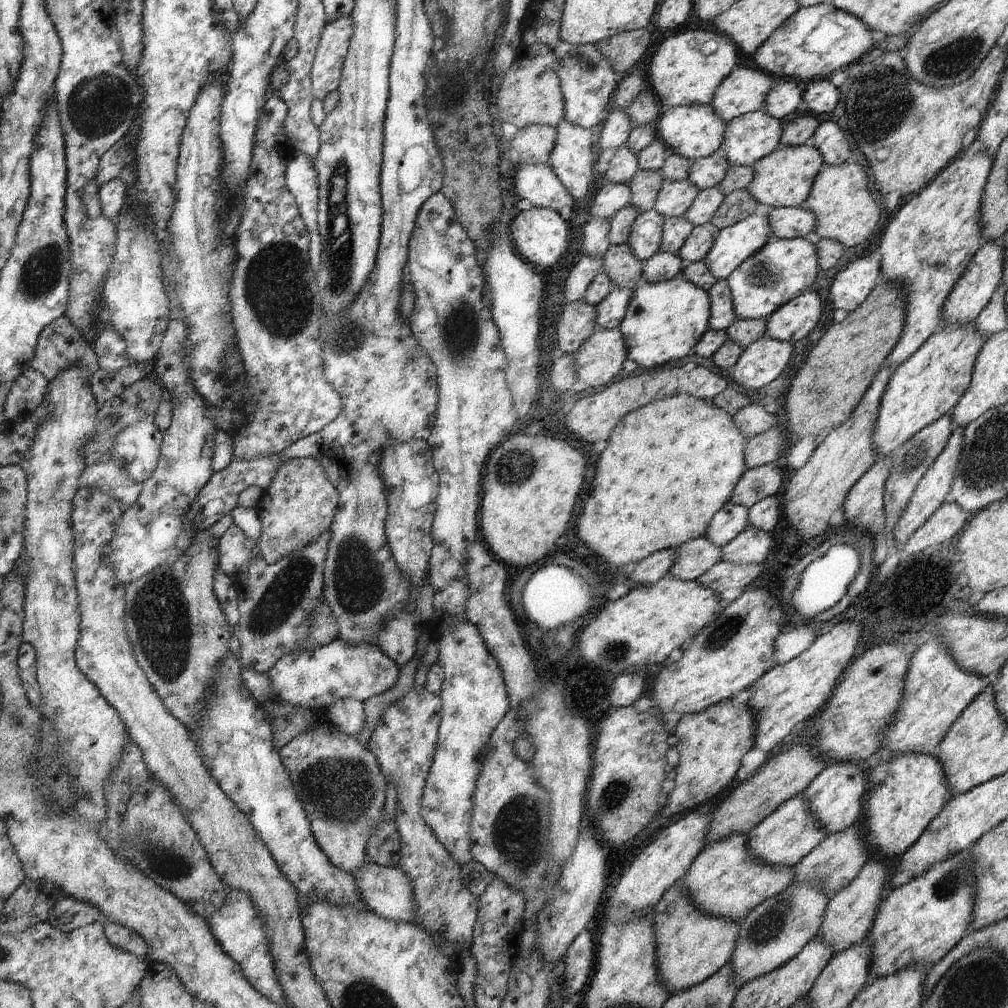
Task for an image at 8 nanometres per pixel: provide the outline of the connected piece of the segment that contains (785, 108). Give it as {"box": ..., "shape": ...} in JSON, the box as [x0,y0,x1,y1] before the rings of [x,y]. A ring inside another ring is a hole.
{"box":[764,80,803,120],"shape":[[[778,80],[766,98],[764,110],[777,120],[782,120],[786,115],[794,113],[798,104],[803,102],[803,91],[803,86],[794,80]]]}

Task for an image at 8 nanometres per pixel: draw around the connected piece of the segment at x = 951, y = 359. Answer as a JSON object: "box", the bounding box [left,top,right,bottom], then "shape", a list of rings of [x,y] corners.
{"box":[872,320,987,459],"shape":[[[976,320],[954,327],[946,324],[902,365],[895,366],[874,426],[872,446],[876,459],[894,454],[914,434],[951,413],[969,388],[976,358],[986,341],[987,336],[976,330]]]}

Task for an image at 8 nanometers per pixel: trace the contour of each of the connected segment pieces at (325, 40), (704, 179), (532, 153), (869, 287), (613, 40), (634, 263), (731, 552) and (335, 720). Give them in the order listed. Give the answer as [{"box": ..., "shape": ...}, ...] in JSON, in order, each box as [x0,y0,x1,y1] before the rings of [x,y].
[{"box":[311,16,352,101],"shape":[[[340,16],[336,20],[329,18],[326,22],[326,26],[320,34],[320,44],[318,44],[311,69],[311,92],[316,100],[322,101],[330,92],[337,91],[342,73],[342,64],[350,47],[352,32],[352,20],[349,16]]]},{"box":[689,149,730,191],"shape":[[[719,149],[707,158],[700,158],[693,162],[689,172],[689,182],[692,182],[700,191],[717,187],[730,166],[722,150]]]},{"box":[506,125,557,165],"shape":[[[531,125],[519,129],[506,146],[514,148],[526,165],[548,164],[557,136],[556,127]]]},{"box":[830,257,880,313],"shape":[[[865,257],[848,264],[836,274],[834,284],[830,286],[832,306],[847,313],[853,312],[866,301],[879,282],[880,262]]]},{"box":[595,28,650,72],"shape":[[[649,28],[620,32],[595,46],[616,72],[629,72],[646,54],[650,46],[650,32]]]},{"box":[602,243,644,289],"shape":[[[626,243],[610,245],[602,257],[604,273],[619,288],[636,289],[643,281],[644,262],[632,254],[632,248]]]},{"box":[722,526,773,564],"shape":[[[749,526],[729,544],[722,547],[722,561],[735,564],[759,564],[764,562],[773,545],[770,532]]]},{"box":[326,700,369,736],"shape":[[[336,700],[326,708],[326,711],[326,719],[346,735],[357,736],[363,729],[364,722],[369,722],[364,712],[363,703],[358,700]]]}]

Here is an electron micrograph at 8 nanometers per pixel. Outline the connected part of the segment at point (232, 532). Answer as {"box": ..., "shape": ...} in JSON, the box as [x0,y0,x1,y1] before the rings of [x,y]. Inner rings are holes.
{"box":[217,524,257,578],"shape":[[[232,524],[228,530],[219,539],[217,546],[218,553],[218,568],[230,578],[240,571],[247,574],[248,566],[252,558],[252,549],[257,546],[257,543],[248,538],[238,529],[238,526]]]}

